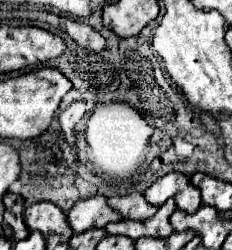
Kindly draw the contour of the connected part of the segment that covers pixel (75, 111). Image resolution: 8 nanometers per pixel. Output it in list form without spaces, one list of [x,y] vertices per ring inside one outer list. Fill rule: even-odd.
[[[76,102],[70,108],[66,108],[58,120],[60,120],[60,128],[62,128],[62,136],[66,138],[66,144],[70,148],[76,148],[76,130],[74,126],[78,124],[78,120],[86,114],[86,104],[84,102]]]

